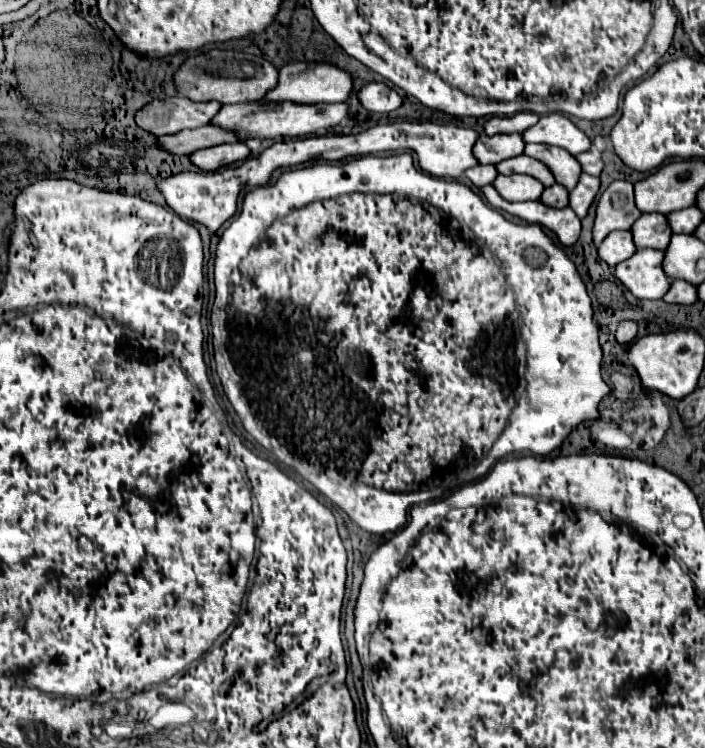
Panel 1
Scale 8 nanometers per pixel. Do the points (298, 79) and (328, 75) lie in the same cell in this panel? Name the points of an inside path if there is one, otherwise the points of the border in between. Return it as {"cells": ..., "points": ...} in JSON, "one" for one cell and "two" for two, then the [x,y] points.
{"cells":"one","points":[[313,85]]}

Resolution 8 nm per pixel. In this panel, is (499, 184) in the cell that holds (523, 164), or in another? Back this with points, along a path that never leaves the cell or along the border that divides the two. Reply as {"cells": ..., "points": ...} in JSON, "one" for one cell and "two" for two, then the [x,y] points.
{"cells":"two","points":[[499,175],[527,174],[528,176],[534,177],[536,178],[536,180],[539,180],[545,187]]}

